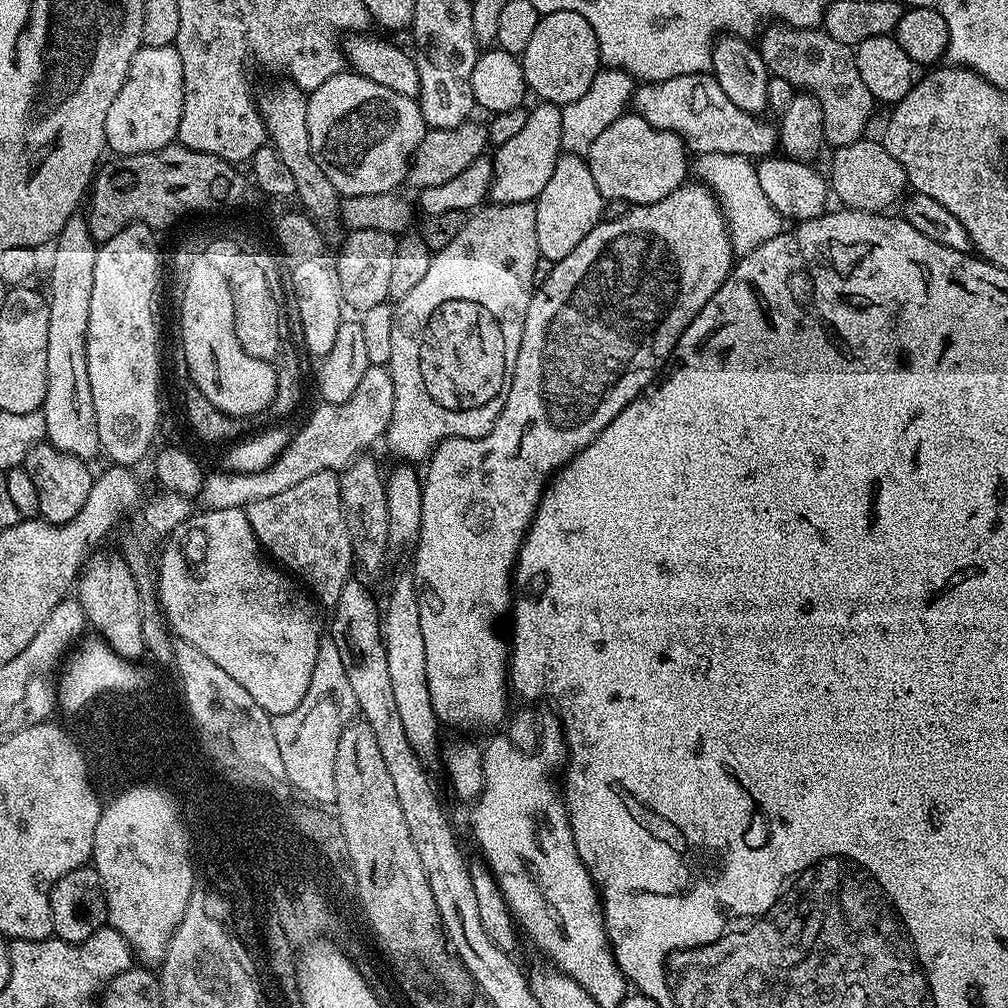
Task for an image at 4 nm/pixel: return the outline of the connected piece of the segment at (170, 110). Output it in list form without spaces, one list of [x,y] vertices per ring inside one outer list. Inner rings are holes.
[[[175,46],[141,47],[132,56],[130,70],[126,74],[126,82],[122,82],[122,90],[118,90],[118,98],[106,114],[106,130],[104,143],[109,149],[113,148],[116,156],[133,156],[143,152],[156,152],[159,148],[167,148],[176,140],[178,122],[182,118],[182,58],[178,58]]]

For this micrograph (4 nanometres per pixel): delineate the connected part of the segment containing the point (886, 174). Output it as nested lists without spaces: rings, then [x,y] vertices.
[[[868,139],[855,140],[850,146],[842,146],[831,153],[830,192],[835,199],[837,196],[844,203],[841,205],[845,209],[883,213],[891,209],[888,207],[896,199],[899,201],[905,195],[904,188],[909,187],[908,175],[902,170],[898,158],[894,158],[894,154],[890,154],[890,150],[886,150],[879,139]]]

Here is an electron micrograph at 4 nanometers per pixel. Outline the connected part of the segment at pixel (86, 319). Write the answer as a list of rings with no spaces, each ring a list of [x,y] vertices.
[[[80,214],[71,216],[51,245],[52,265],[48,268],[48,288],[46,287],[50,327],[46,330],[46,398],[42,409],[46,422],[44,434],[47,443],[85,462],[92,462],[102,452],[98,422],[94,418],[94,394],[90,394],[90,374],[86,370],[86,330],[90,322],[90,290],[94,290],[97,247],[98,241],[90,234],[87,219]]]

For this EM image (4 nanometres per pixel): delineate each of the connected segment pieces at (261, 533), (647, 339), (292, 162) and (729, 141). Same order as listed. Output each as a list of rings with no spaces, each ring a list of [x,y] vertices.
[[[336,472],[310,474],[310,478],[298,482],[298,486],[290,486],[282,494],[255,500],[246,511],[261,549],[293,577],[301,576],[303,587],[321,605],[334,606],[342,594],[342,586],[354,572],[352,539],[342,514],[339,475]]]
[[[685,182],[674,194],[666,194],[658,202],[638,204],[632,207],[630,214],[617,218],[615,222],[601,219],[599,224],[566,254],[566,258],[555,261],[550,276],[535,289],[530,298],[530,306],[526,310],[526,322],[522,330],[522,342],[518,350],[518,362],[514,366],[514,378],[510,382],[510,394],[506,394],[506,406],[502,406],[502,414],[494,422],[494,426],[482,438],[458,438],[451,436],[444,440],[432,451],[426,461],[428,473],[422,476],[422,526],[417,538],[414,551],[416,557],[412,560],[410,575],[416,582],[416,589],[420,595],[418,619],[422,621],[422,642],[426,645],[426,682],[430,686],[430,702],[434,706],[434,714],[441,725],[461,728],[461,733],[488,732],[505,723],[504,699],[510,696],[510,681],[508,678],[508,662],[510,659],[510,644],[500,633],[499,620],[509,615],[512,602],[512,585],[514,583],[514,569],[516,558],[520,554],[520,547],[524,545],[524,535],[532,525],[536,508],[540,505],[540,498],[544,489],[549,487],[555,473],[559,472],[568,461],[574,459],[626,406],[635,396],[640,395],[661,372],[665,364],[672,359],[672,351],[676,348],[678,338],[698,318],[702,306],[714,298],[714,294],[726,282],[732,273],[734,253],[732,250],[732,236],[728,233],[728,222],[720,210],[720,202],[715,194],[699,182]]]
[[[280,83],[284,84],[274,85],[265,94],[264,100],[262,96],[259,101],[258,107],[260,116],[264,120],[264,129],[268,131],[271,147],[276,149],[282,162],[289,167],[290,174],[294,174],[295,199],[300,200],[299,207],[307,212],[317,224],[327,226],[332,219],[335,221],[339,217],[342,197],[330,182],[330,178],[326,178],[326,174],[322,174],[322,166],[318,166],[318,162],[310,150],[310,134],[306,126],[307,95],[297,84]]]
[[[703,71],[641,83],[630,104],[635,115],[650,122],[650,126],[680,137],[692,154],[763,158],[773,155],[778,148],[777,125],[767,124],[764,118],[734,106],[722,86],[718,86],[716,77]]]

